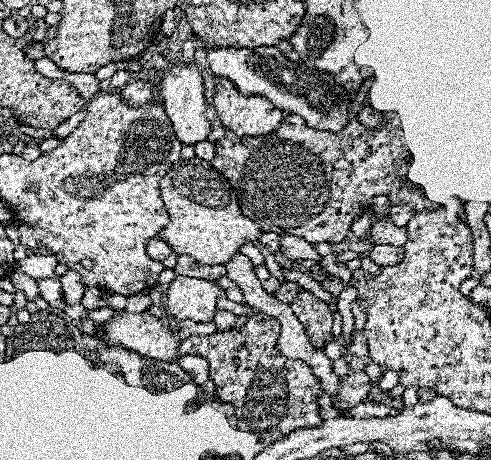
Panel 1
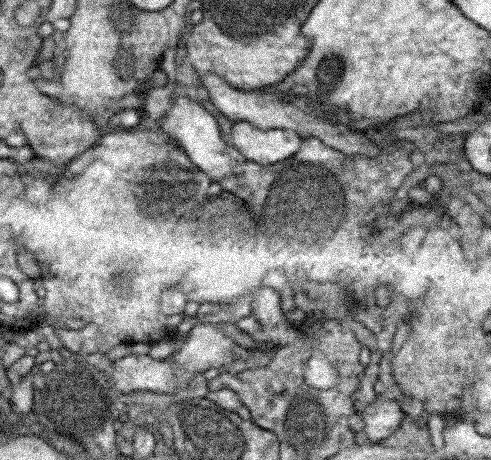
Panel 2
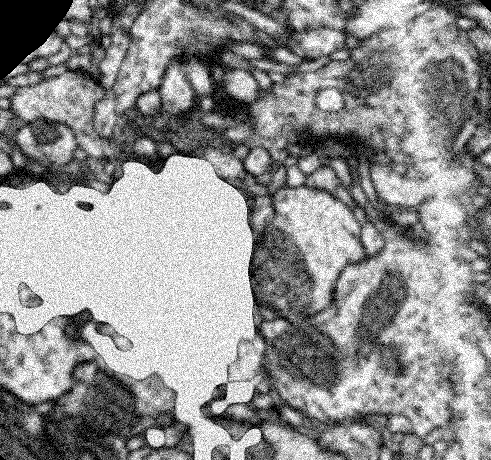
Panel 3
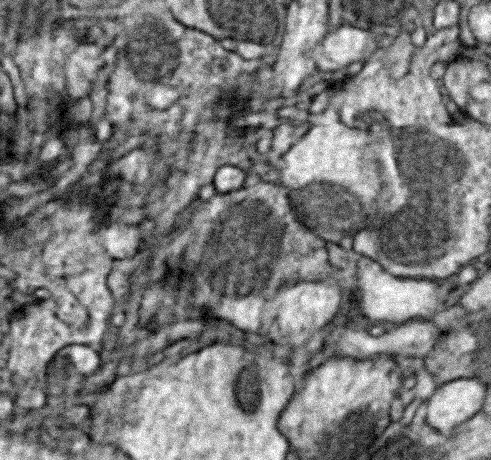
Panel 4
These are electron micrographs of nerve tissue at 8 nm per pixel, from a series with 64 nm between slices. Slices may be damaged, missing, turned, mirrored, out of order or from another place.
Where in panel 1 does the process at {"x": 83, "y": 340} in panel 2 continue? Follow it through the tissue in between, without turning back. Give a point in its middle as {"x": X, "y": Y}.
{"x": 73, "y": 288}

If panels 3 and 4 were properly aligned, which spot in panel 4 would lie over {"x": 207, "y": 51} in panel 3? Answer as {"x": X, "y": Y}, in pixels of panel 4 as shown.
{"x": 108, "y": 188}

